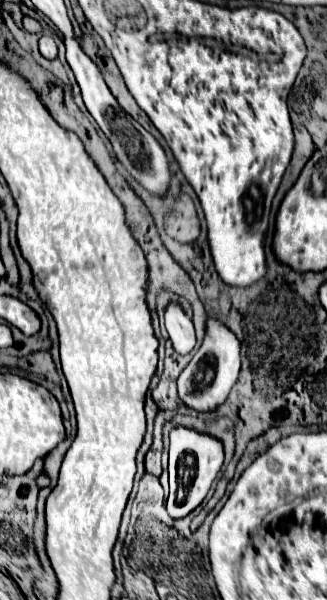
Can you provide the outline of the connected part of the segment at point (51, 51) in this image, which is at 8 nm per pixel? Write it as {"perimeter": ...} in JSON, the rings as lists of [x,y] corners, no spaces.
{"perimeter":[[[44,34],[40,38],[40,52],[44,54],[44,58],[58,58],[58,46],[56,46],[56,40],[50,36],[50,34]]]}

